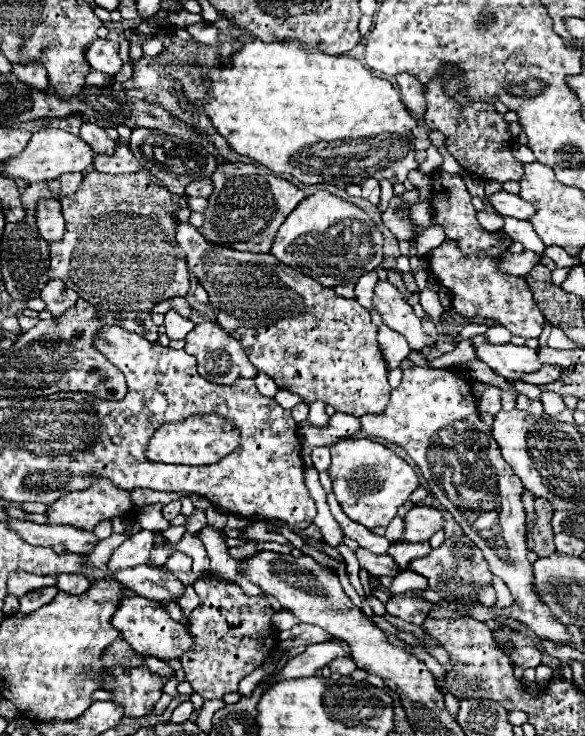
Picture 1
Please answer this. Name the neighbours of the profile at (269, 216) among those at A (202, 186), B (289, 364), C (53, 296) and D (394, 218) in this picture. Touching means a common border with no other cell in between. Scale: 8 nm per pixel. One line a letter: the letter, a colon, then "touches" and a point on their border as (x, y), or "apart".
A: touches (213, 187)
B: touches (229, 246)
C: apart
D: apart

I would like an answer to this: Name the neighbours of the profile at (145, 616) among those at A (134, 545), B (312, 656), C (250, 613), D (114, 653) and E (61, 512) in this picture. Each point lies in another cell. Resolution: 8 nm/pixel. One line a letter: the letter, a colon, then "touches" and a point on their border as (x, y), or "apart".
A: apart
B: apart
C: touches (192, 647)
D: touches (131, 647)
E: apart

